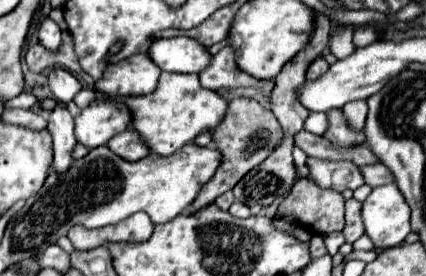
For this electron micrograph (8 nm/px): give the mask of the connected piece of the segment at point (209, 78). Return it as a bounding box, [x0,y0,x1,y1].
[199,46,273,94]

